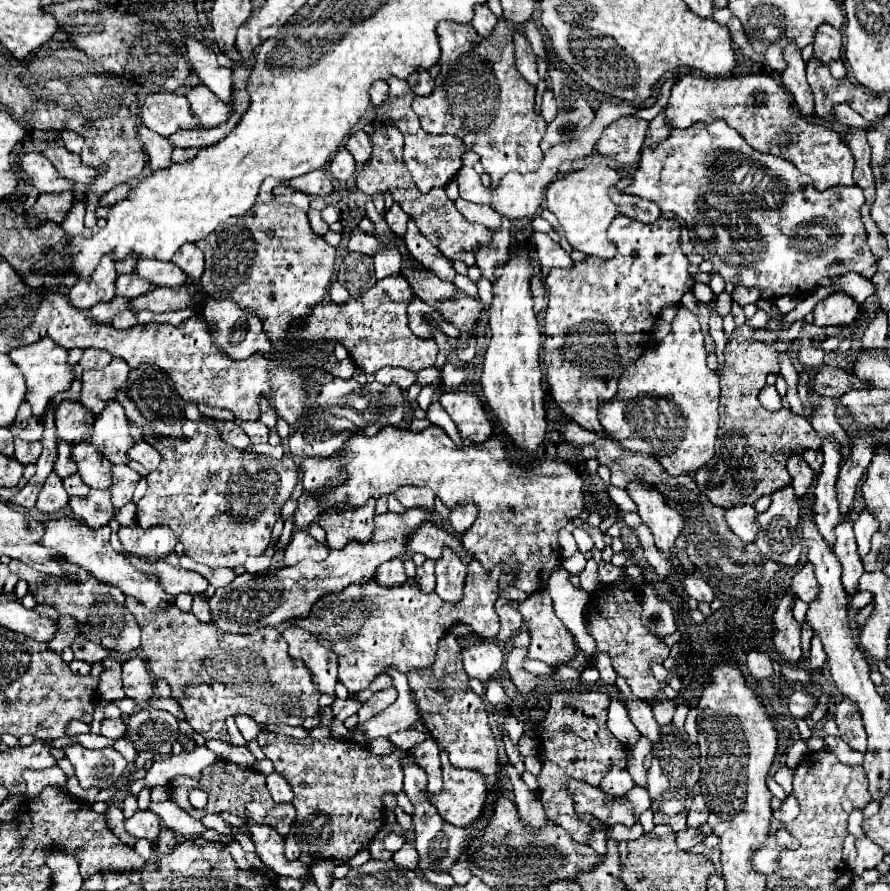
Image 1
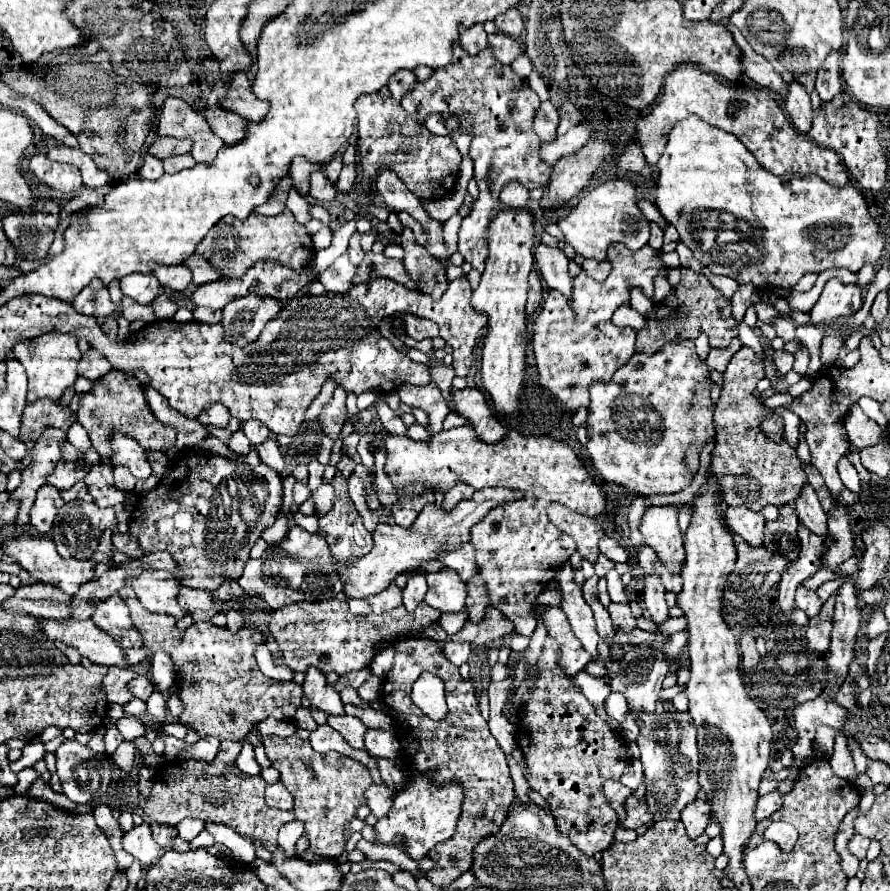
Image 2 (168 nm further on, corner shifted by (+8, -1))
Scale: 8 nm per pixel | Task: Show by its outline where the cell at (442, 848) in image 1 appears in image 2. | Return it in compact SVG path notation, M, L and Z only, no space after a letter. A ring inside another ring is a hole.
M367 730L363 736L365 750L373 756L397 756L399 740L389 730Z

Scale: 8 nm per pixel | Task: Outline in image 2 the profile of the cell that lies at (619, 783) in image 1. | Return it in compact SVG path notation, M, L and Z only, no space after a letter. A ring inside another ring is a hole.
M607 780L603 790L605 790L607 800L611 800L611 806L617 810L619 820L625 820L627 818L627 814L625 814L625 800L631 794L631 790L625 788L621 782L615 782L615 780Z

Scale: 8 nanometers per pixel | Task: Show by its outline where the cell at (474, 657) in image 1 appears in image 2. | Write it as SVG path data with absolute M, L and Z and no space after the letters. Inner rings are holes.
M447 642L447 644L443 644L441 650L447 656L447 660L453 662L455 666L461 666L463 662L467 662L467 658L471 654L469 642Z

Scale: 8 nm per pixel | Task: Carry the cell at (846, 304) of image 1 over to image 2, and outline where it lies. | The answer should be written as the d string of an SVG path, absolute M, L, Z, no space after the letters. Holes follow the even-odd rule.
M831 278L809 316L813 324L833 324L841 318L855 314L861 308L861 288L855 284L843 284L839 278Z

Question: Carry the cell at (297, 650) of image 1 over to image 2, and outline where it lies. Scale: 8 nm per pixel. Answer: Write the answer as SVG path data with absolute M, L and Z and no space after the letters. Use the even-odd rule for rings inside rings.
M309 670L305 676L303 692L309 698L313 706L319 710L331 714L331 716L343 716L343 702L339 698L339 692L335 688L329 688L325 674L319 670Z

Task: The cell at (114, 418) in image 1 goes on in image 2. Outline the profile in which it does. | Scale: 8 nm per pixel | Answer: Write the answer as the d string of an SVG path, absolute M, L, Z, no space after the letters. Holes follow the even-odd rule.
M115 434L111 438L111 446L115 450L111 462L113 466L127 466L137 480L145 480L151 476L151 464L147 460L145 450L131 438L123 438L123 434Z

